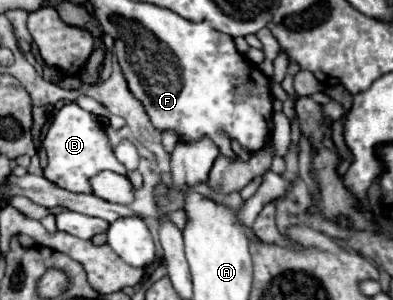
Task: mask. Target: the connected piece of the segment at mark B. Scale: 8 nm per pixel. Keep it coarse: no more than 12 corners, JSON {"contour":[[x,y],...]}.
{"contour":[[52,112],[44,178],[92,194],[102,170],[127,176],[94,114]]}

